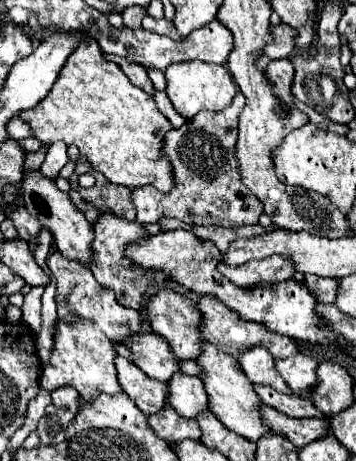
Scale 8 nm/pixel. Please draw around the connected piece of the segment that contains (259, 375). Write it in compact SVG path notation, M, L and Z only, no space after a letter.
M255 346L255 348L241 352L237 356L237 360L253 384L273 386L275 390L279 390L283 394L291 394L291 388L285 384L281 374L277 374L277 368L273 364L273 356L263 346Z

